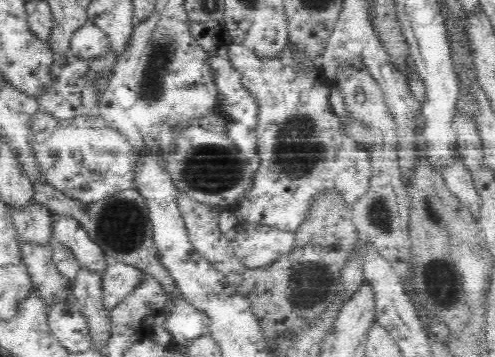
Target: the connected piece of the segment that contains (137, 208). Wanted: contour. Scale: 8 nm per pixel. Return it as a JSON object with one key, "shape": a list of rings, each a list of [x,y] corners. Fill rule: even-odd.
{"shape":[[[41,174],[37,175],[37,179],[33,179],[31,184],[33,184],[32,198],[35,201],[44,203],[50,211],[72,215],[75,219],[79,219],[81,226],[87,230],[91,239],[101,246],[110,261],[123,262],[132,265],[142,273],[152,275],[161,283],[167,294],[175,289],[177,285],[174,283],[170,272],[159,262],[157,246],[152,236],[149,208],[145,198],[135,189],[135,186],[124,189],[122,192],[116,193],[115,196],[85,205],[63,195],[49,182],[41,178]]]}

